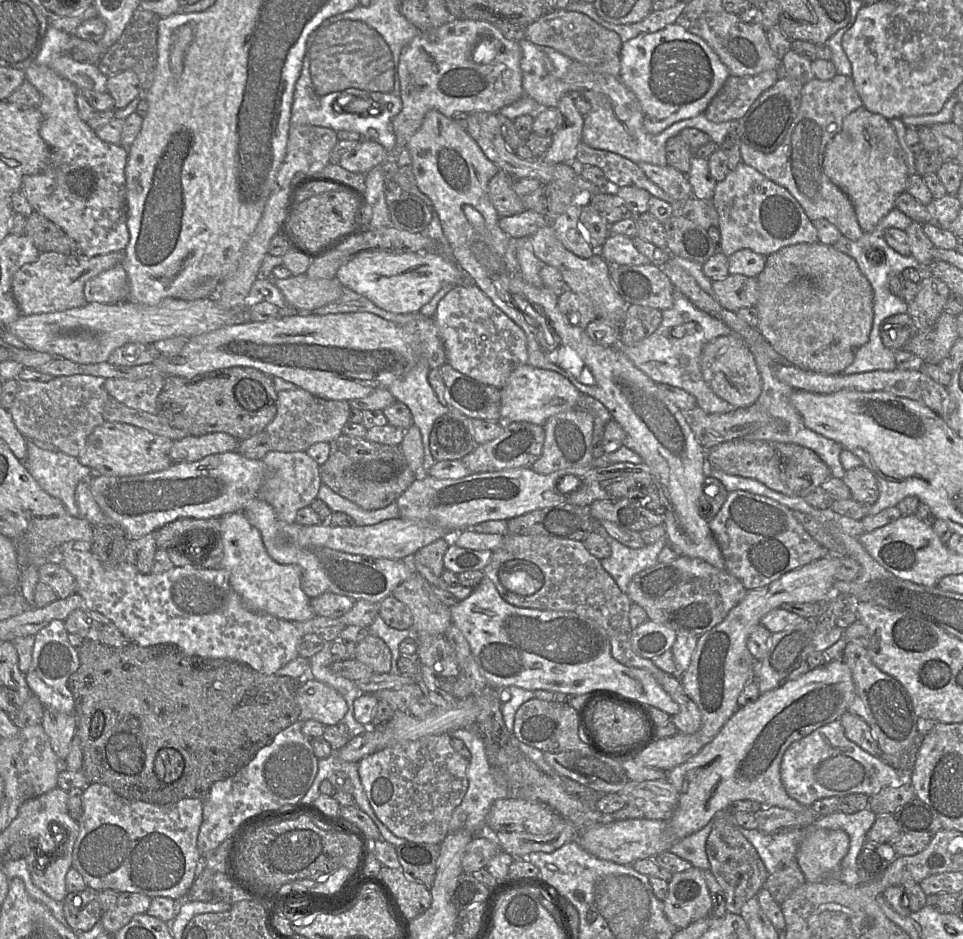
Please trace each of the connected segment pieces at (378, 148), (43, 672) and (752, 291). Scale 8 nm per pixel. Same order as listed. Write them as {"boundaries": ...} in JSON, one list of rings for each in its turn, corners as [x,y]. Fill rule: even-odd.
{"boundaries":[[[[362,139],[355,149],[346,152],[340,158],[338,165],[348,171],[366,175],[373,167],[382,165],[387,155],[388,152],[381,144]]],[[[52,620],[35,635],[32,662],[26,673],[31,694],[35,695],[47,709],[62,713],[74,713],[74,698],[68,689],[69,677],[79,667],[79,652],[71,645],[64,621]]],[[[740,274],[728,275],[723,280],[712,281],[712,297],[726,310],[734,311],[755,306],[759,288],[756,277]]]]}

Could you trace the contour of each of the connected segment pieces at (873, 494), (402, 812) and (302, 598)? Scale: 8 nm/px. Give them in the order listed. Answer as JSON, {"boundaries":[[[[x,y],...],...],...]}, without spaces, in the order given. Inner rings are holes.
{"boundaries":[[[[865,465],[847,470],[842,480],[850,489],[851,498],[856,502],[874,504],[878,500],[878,481]]],[[[440,734],[392,743],[363,757],[358,773],[375,815],[395,836],[440,844],[448,834],[454,809],[467,792],[468,764],[452,747],[450,734]]],[[[253,525],[251,530],[240,530],[235,528],[234,532],[230,533],[230,544],[226,547],[228,554],[228,568],[224,568],[228,574],[230,583],[233,589],[239,594],[243,603],[251,610],[260,613],[270,614],[277,618],[292,622],[302,622],[312,619],[316,616],[311,607],[311,599],[302,589],[302,571],[297,564],[280,564],[274,561],[268,554],[261,534]]]]}

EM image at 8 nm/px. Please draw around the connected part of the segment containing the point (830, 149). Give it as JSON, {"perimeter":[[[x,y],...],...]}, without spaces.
{"perimeter":[[[863,106],[844,118],[841,131],[832,138],[825,148],[823,167],[831,182],[850,199],[857,221],[864,233],[873,231],[879,221],[895,208],[895,200],[906,191],[909,178],[906,155],[894,127],[885,117],[872,113]]]}

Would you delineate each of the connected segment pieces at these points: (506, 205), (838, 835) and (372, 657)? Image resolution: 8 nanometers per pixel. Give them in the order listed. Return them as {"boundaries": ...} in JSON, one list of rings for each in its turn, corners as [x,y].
{"boundaries":[[[[502,169],[489,181],[488,195],[500,217],[512,216],[525,210],[522,198],[513,189],[513,177]]],[[[806,827],[797,862],[807,882],[836,879],[849,850],[848,834],[839,830]]],[[[372,634],[357,643],[355,659],[372,668],[377,674],[389,673],[391,669],[392,654],[389,647],[381,638]]]]}

